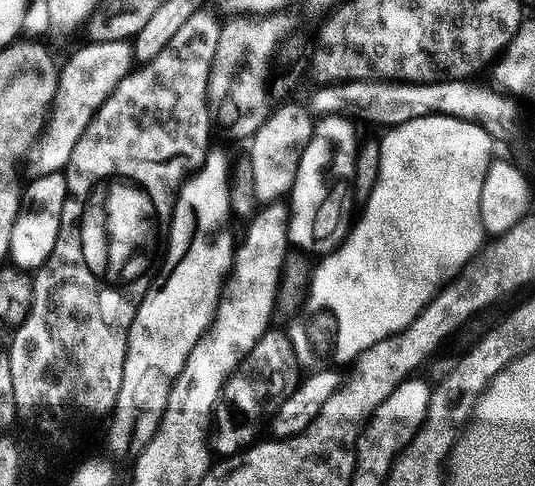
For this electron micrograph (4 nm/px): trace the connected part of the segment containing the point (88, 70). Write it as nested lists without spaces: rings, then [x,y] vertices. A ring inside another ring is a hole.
[[[86,41],[84,45],[66,62],[60,63],[57,91],[49,107],[45,126],[23,158],[23,174],[26,179],[64,171],[65,165],[71,160],[71,152],[75,152],[75,144],[79,144],[79,136],[83,136],[87,124],[91,122],[103,100],[111,94],[119,80],[126,78],[130,70],[134,69],[133,47],[128,41]]]

